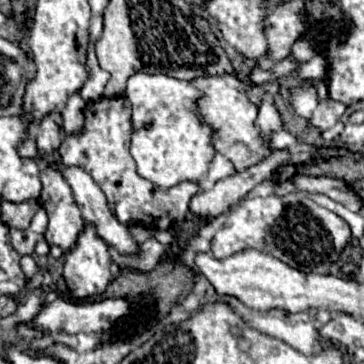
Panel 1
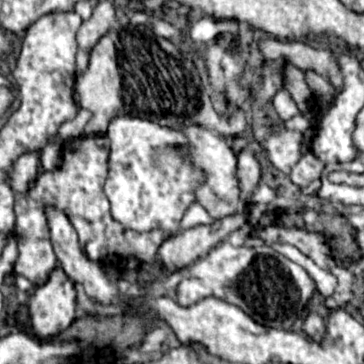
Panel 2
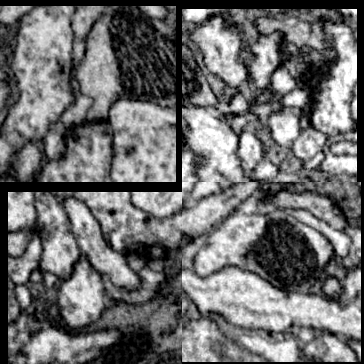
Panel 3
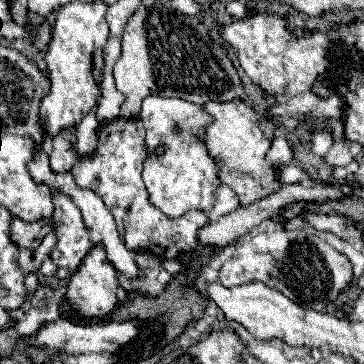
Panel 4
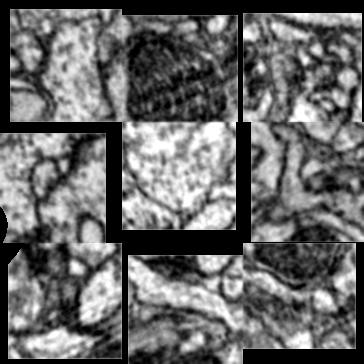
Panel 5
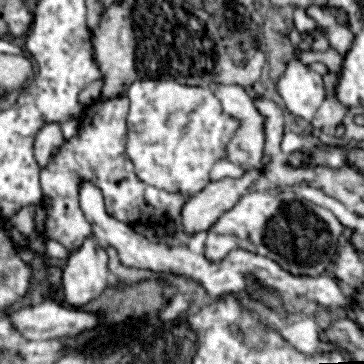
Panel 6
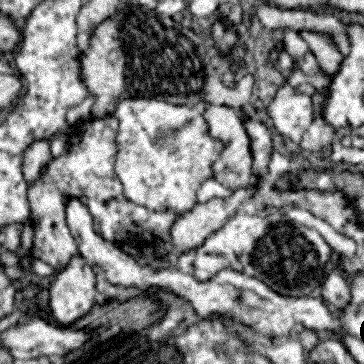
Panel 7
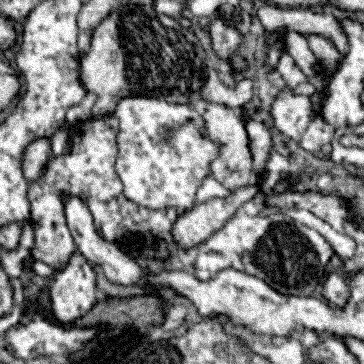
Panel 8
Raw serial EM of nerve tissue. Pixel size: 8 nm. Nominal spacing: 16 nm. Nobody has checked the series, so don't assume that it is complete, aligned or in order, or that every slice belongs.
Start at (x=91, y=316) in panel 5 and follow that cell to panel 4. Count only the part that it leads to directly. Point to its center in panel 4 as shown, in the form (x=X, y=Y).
(x=92, y=290)

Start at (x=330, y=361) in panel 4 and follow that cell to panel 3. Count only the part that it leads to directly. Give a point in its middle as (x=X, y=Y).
(x=334, y=350)

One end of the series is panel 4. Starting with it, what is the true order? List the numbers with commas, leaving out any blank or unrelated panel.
4, 1, 3, 2, 8, 7, 6, 5

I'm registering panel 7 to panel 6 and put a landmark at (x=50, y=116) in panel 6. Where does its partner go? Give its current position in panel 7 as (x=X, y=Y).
(x=39, y=135)

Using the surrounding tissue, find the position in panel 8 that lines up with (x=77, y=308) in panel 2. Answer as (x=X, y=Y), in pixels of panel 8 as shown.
(x=98, y=290)

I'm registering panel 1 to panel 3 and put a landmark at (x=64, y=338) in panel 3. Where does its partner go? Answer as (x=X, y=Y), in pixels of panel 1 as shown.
(x=71, y=310)

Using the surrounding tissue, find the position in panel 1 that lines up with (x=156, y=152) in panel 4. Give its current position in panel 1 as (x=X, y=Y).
(x=145, y=127)

